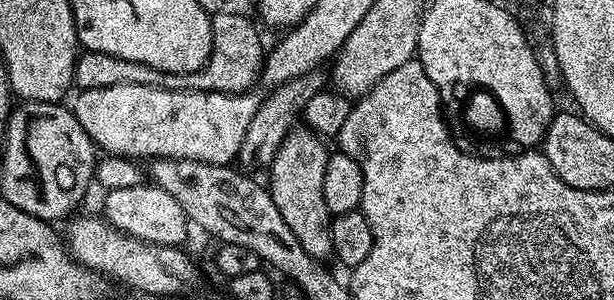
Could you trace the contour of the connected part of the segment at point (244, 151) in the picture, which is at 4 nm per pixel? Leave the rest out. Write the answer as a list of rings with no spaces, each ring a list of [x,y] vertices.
[[[314,69],[300,78],[290,79],[284,84],[275,85],[267,97],[264,96],[260,101],[255,113],[248,125],[247,133],[238,151],[237,165],[246,172],[256,172],[256,169],[267,169],[274,160],[276,150],[283,144],[284,138],[291,128],[297,123],[296,118],[301,115],[304,106],[309,99],[322,92],[328,84],[328,74],[325,69]]]

